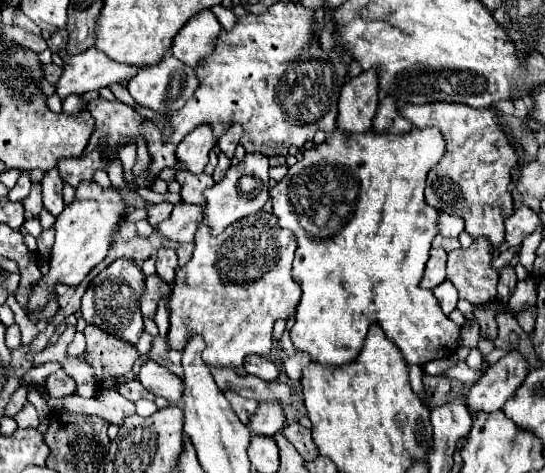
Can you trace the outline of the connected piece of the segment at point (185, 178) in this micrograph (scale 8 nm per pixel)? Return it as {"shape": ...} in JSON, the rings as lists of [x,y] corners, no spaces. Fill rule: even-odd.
{"shape":[[[181,169],[175,177],[175,181],[181,185],[181,191],[179,195],[183,197],[185,203],[193,203],[193,205],[205,205],[205,199],[203,199],[203,189],[211,187],[215,181],[205,175],[205,173],[199,173],[199,175],[191,175],[189,171]]]}

